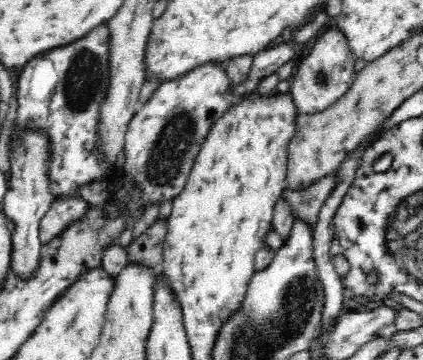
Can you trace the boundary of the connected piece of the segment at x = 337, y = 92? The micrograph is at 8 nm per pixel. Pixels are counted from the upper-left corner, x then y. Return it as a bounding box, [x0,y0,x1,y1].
[290,24,355,115]

